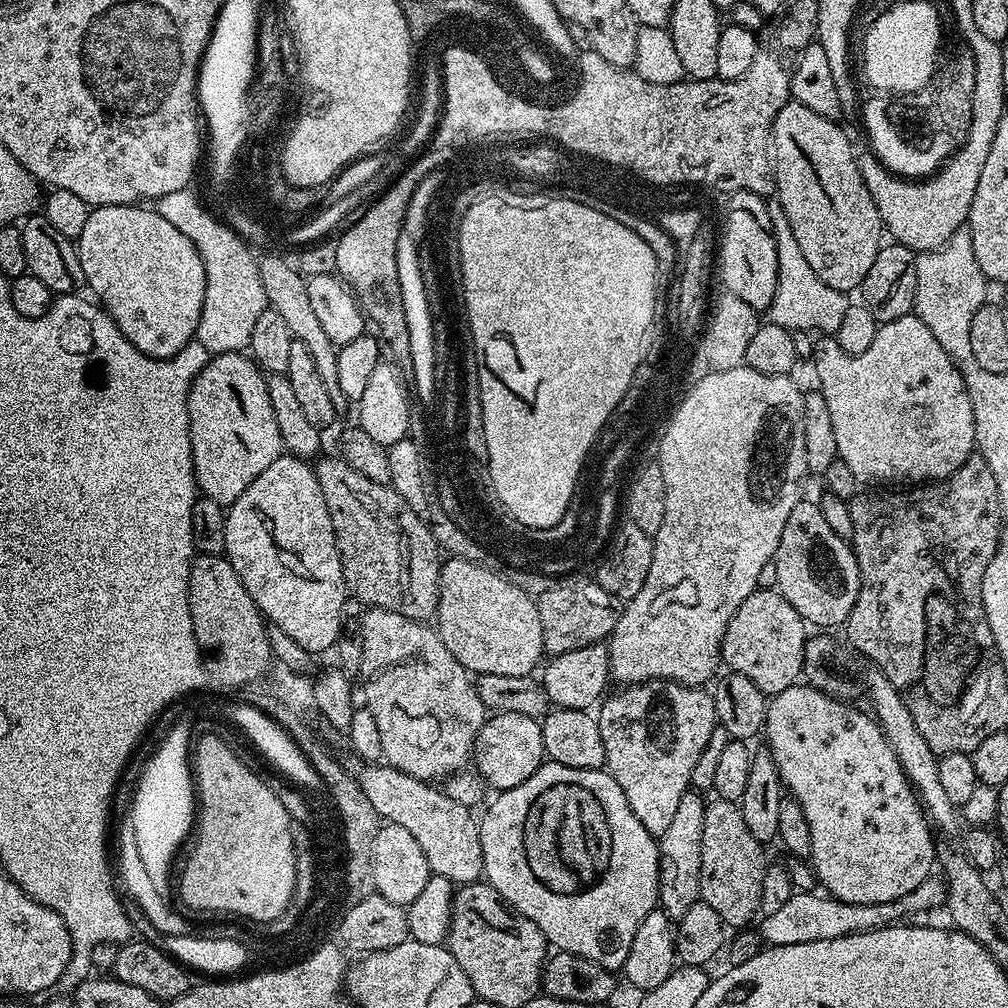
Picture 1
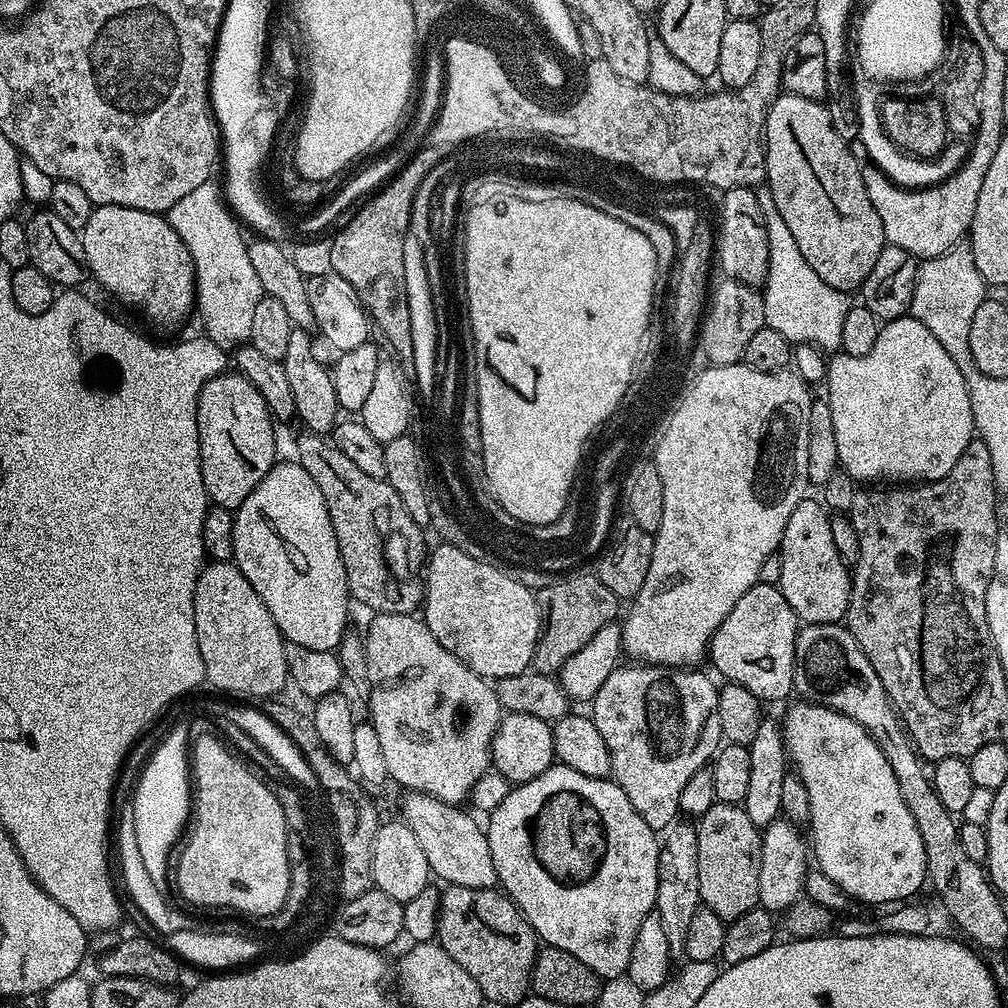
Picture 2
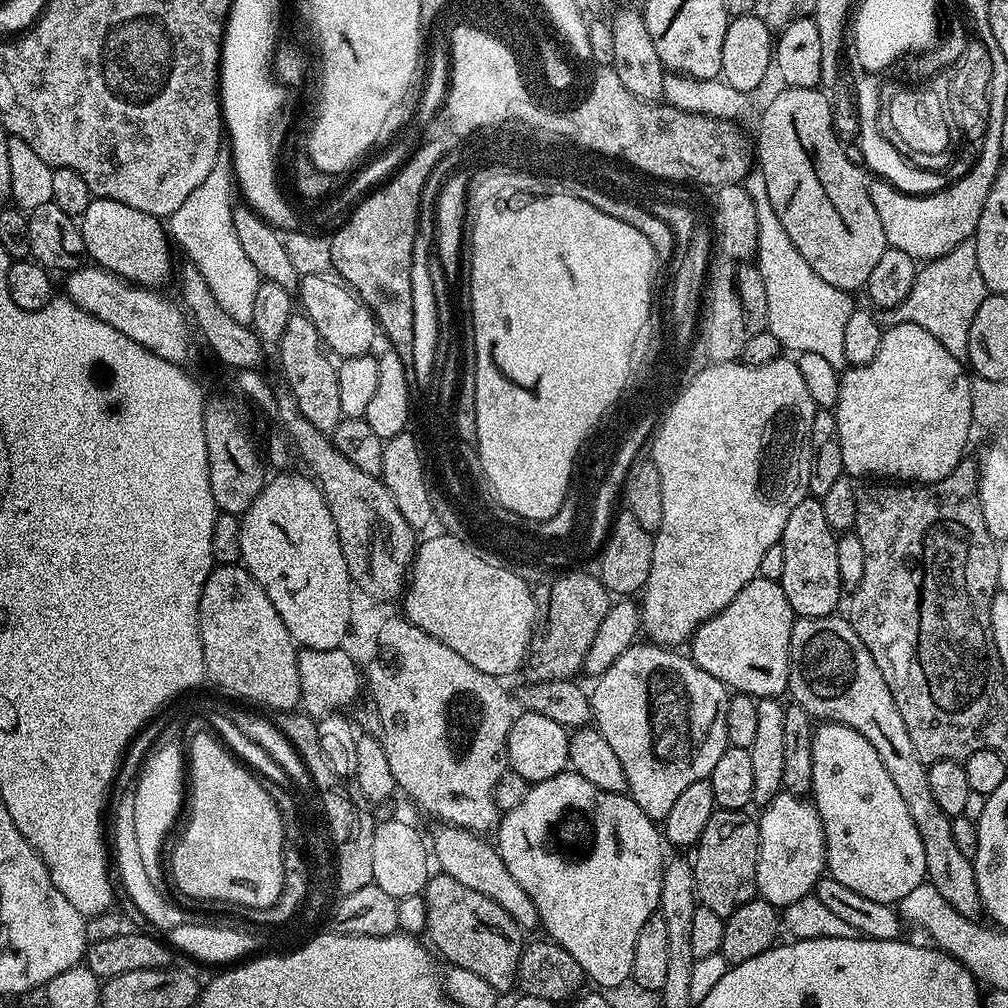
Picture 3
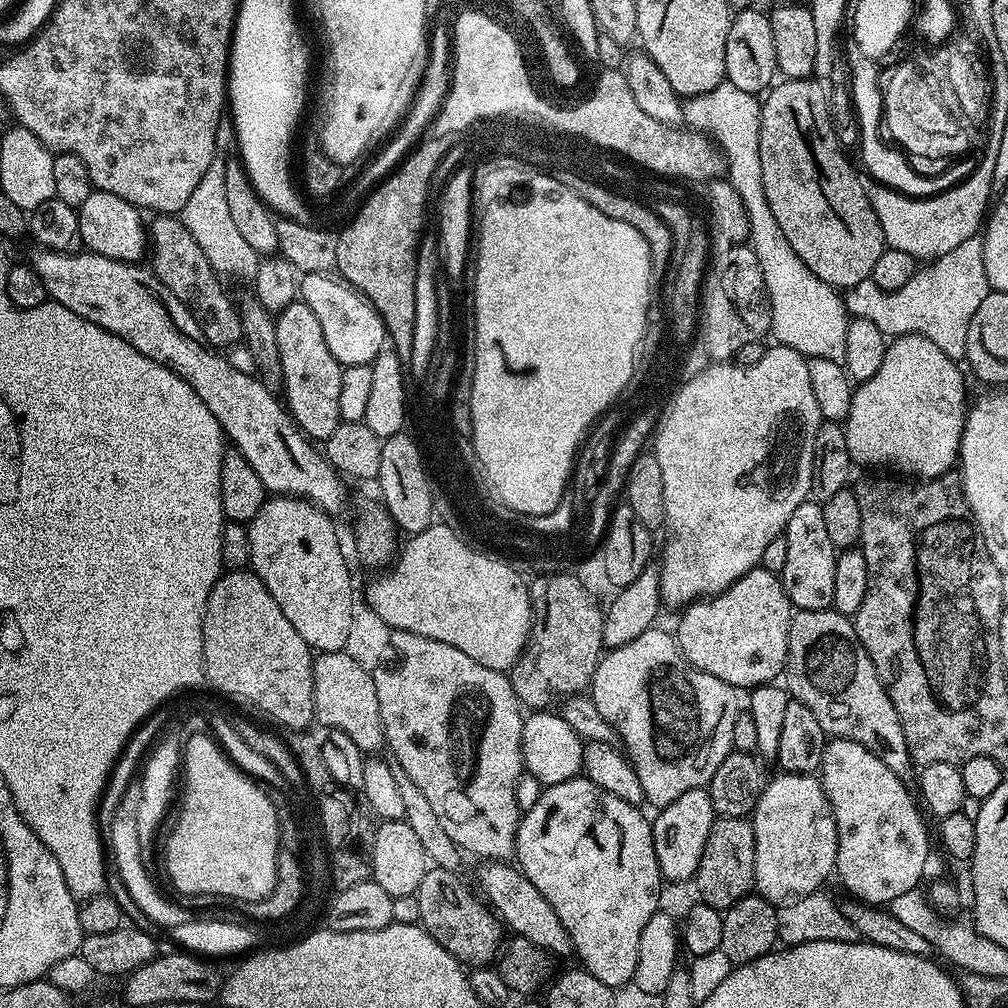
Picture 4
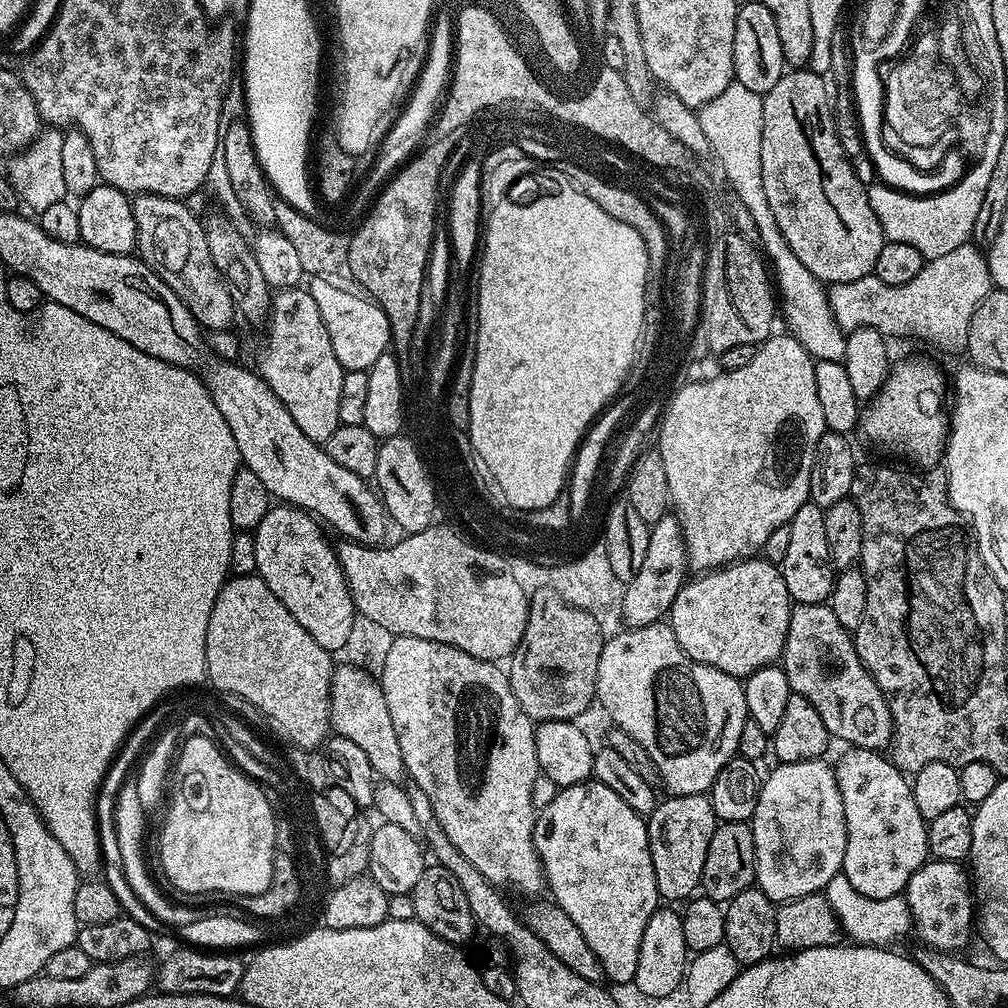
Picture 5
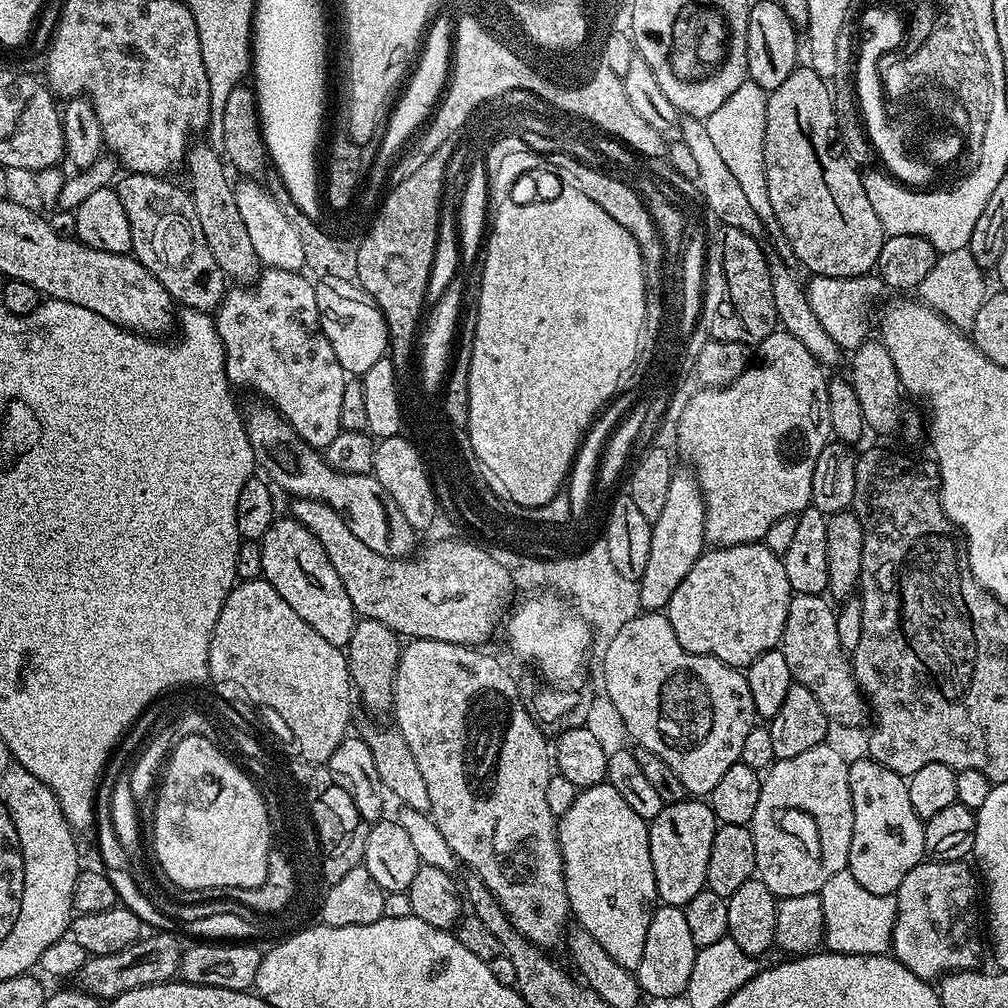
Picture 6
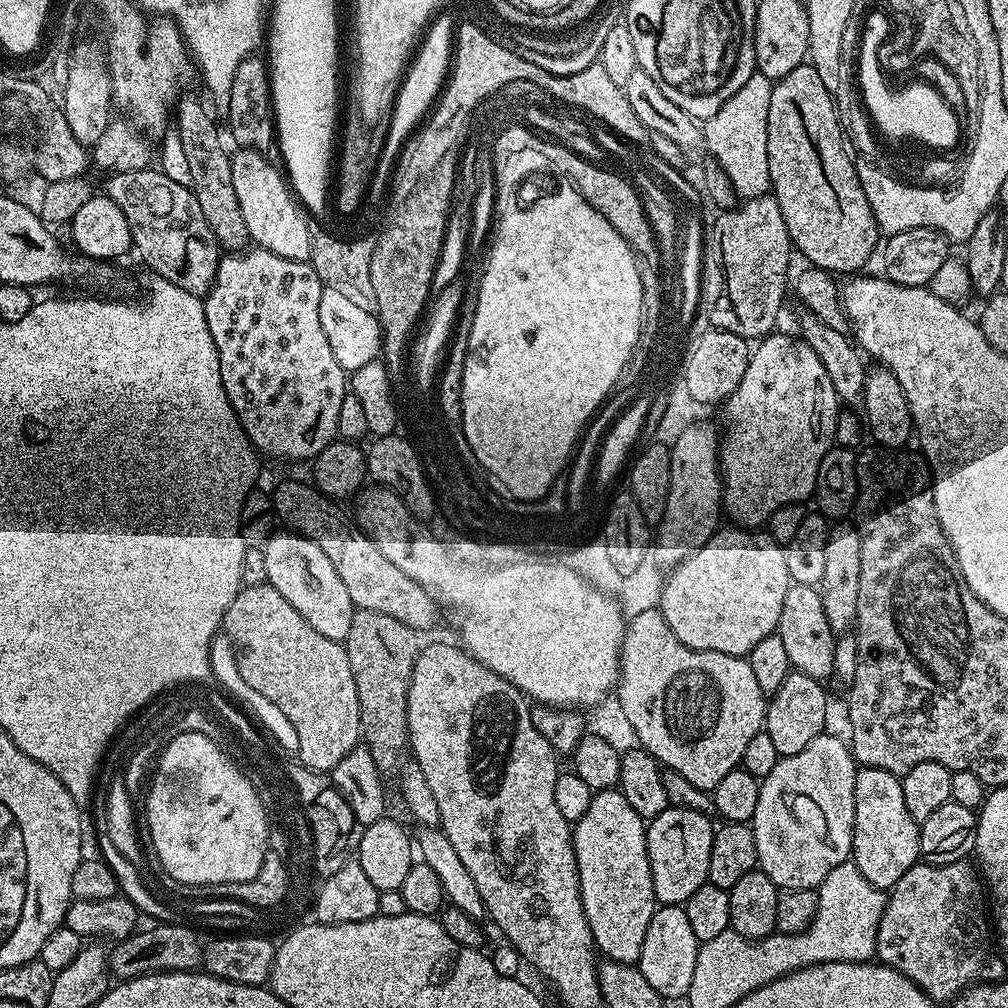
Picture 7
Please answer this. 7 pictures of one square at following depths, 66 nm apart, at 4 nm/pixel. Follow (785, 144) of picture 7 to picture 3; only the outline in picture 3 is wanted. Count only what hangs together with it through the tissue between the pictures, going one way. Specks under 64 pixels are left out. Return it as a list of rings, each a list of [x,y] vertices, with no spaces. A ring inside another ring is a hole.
[[[781,87],[779,91],[760,116],[756,148],[754,144],[758,170],[762,178],[766,178],[766,190],[770,193],[770,206],[774,206],[774,214],[778,214],[786,235],[794,242],[794,250],[806,258],[810,270],[814,270],[822,282],[844,294],[855,288],[863,289],[874,265],[890,247],[886,230],[882,230],[882,218],[878,218],[878,210],[874,210],[874,202],[870,202],[865,169],[844,153],[845,145],[833,128],[830,102],[819,87]]]

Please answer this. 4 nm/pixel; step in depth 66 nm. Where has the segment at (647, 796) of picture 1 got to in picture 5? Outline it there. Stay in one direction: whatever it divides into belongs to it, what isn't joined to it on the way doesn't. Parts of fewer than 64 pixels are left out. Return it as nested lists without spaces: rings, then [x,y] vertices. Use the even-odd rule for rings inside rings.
[[[668,622],[651,624],[641,628],[625,627],[616,636],[605,639],[602,646],[602,654],[598,658],[596,699],[600,700],[602,705],[606,706],[606,709],[610,712],[613,725],[624,730],[626,734],[630,734],[630,737],[634,738],[635,742],[638,742],[646,750],[650,758],[654,760],[654,765],[657,766],[658,774],[660,775],[659,783],[668,787],[668,792],[673,796],[702,795],[707,793],[714,782],[714,778],[718,778],[722,766],[726,766],[726,762],[730,762],[733,756],[737,755],[738,738],[742,738],[742,726],[746,726],[746,722],[749,720],[743,683],[735,676],[726,674],[714,666],[706,666],[702,662],[687,656],[682,650],[682,646],[678,646],[678,638],[674,638],[674,630],[671,623]]]

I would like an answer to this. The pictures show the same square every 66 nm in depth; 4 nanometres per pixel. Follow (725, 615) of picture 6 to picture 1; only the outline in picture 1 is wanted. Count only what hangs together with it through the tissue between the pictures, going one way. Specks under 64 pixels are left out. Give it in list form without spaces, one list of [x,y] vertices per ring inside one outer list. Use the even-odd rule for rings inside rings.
[[[761,588],[752,592],[750,598],[746,598],[742,606],[738,606],[734,618],[730,618],[730,626],[726,626],[726,634],[722,638],[720,659],[725,665],[728,664],[731,671],[746,674],[746,678],[750,678],[750,682],[754,682],[754,686],[758,686],[758,690],[762,690],[765,697],[774,697],[801,679],[806,639],[804,628],[806,629],[805,620],[798,614],[798,610],[794,610],[794,606],[790,606],[790,602],[786,602],[779,590]]]

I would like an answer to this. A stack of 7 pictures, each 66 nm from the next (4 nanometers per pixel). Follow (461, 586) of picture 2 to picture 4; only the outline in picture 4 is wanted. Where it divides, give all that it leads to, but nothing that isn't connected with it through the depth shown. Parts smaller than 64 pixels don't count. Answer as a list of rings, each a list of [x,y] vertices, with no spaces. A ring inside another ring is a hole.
[[[434,522],[426,530],[409,535],[403,541],[398,555],[392,560],[385,576],[376,576],[368,584],[367,607],[382,618],[386,626],[398,632],[418,634],[422,638],[434,638],[434,642],[446,642],[482,662],[490,670],[507,673],[522,654],[528,635],[532,633],[532,597],[529,585],[499,555],[487,556],[466,541],[460,540],[451,523]]]

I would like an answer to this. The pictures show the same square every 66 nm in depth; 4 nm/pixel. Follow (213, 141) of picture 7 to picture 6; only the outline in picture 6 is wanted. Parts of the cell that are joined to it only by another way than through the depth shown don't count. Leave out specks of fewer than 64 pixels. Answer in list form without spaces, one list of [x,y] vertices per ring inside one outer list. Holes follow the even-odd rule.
[[[198,142],[189,149],[184,164],[190,172],[188,191],[192,195],[192,201],[198,213],[198,222],[202,225],[202,234],[206,237],[206,244],[214,255],[214,260],[218,262],[225,277],[234,278],[235,283],[255,283],[262,265],[238,210],[235,187],[226,174],[227,167],[223,157],[211,145]]]

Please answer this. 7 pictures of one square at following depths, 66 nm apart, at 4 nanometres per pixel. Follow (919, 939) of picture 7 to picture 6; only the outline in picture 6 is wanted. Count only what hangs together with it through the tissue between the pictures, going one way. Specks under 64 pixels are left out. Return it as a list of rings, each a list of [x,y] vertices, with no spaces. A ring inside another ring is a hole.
[[[958,860],[921,862],[902,878],[896,898],[896,921],[892,931],[891,955],[906,970],[929,982],[948,972],[970,972],[980,960],[982,912],[976,909],[978,876]]]

